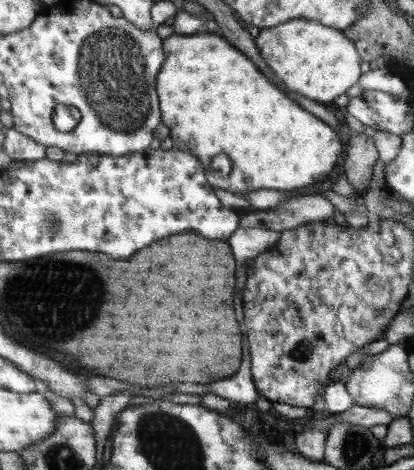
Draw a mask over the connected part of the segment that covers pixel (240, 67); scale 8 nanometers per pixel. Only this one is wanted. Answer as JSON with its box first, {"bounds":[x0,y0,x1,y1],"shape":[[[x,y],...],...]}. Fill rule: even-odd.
{"bounds":[158,29,341,195],"shape":[[[203,29],[193,35],[175,33],[164,41],[167,67],[159,70],[158,92],[163,99],[162,123],[171,131],[173,147],[199,155],[211,185],[237,195],[258,189],[289,191],[325,181],[339,161],[341,139],[327,123],[283,95],[241,51],[217,35]]]}

